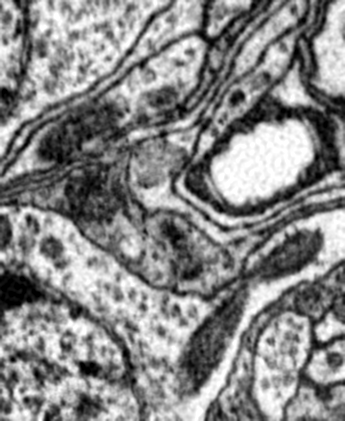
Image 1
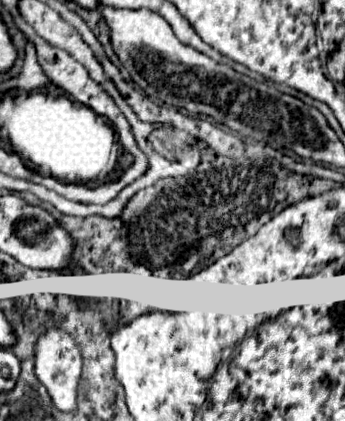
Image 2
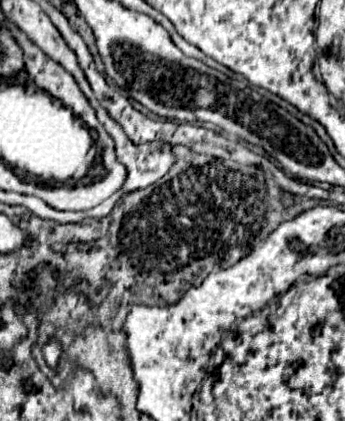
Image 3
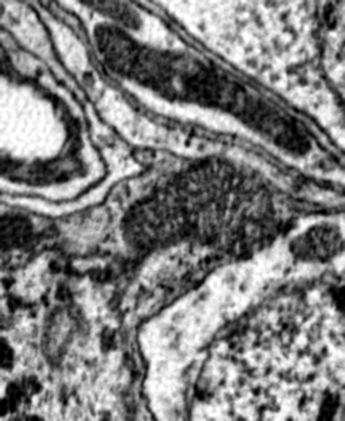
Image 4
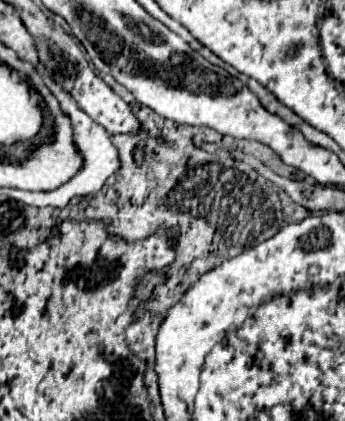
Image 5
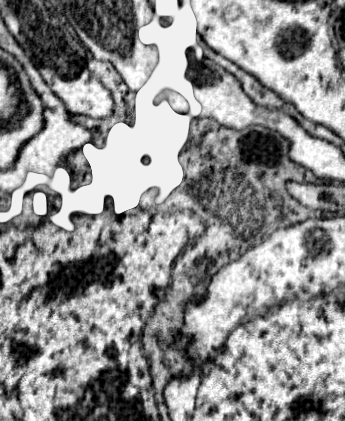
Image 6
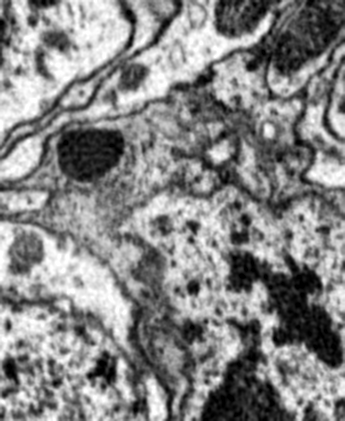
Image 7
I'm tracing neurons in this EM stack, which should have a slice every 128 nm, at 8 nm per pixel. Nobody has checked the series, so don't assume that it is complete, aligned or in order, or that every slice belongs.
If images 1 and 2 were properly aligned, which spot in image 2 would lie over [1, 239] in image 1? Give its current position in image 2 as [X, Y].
[344, 230]

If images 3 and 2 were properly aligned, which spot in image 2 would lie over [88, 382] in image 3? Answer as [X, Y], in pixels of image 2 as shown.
[91, 397]

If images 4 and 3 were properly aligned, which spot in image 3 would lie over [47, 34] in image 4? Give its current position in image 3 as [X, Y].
[45, 33]

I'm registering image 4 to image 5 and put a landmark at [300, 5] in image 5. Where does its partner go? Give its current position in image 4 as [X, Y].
[303, 8]

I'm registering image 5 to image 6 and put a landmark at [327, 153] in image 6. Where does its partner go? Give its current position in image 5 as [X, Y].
[325, 156]

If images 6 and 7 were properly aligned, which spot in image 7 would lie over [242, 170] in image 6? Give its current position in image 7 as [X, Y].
[101, 172]

